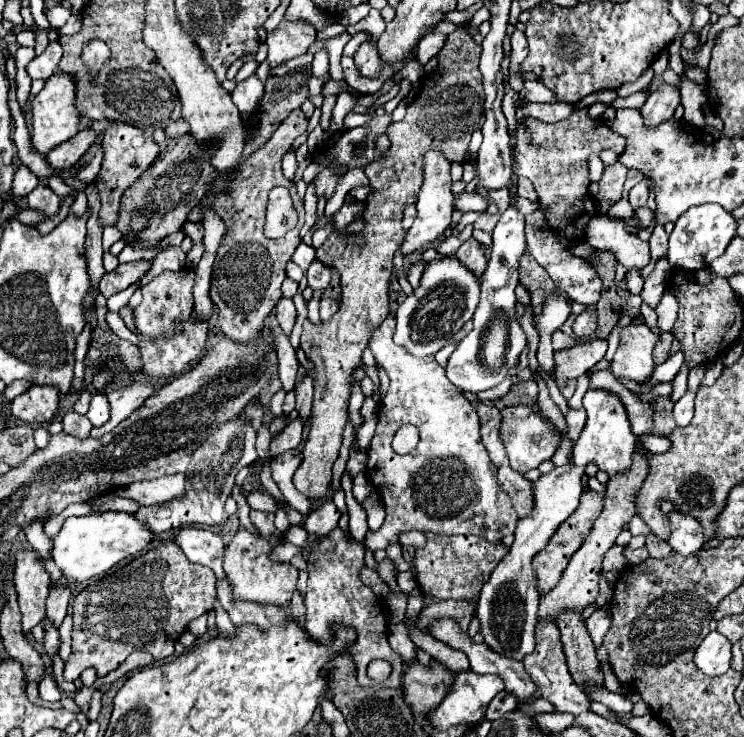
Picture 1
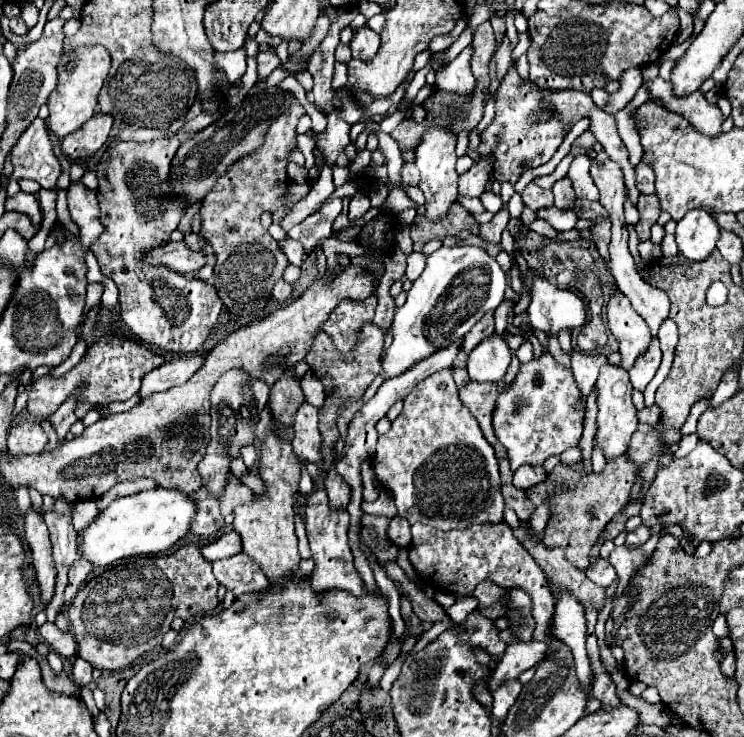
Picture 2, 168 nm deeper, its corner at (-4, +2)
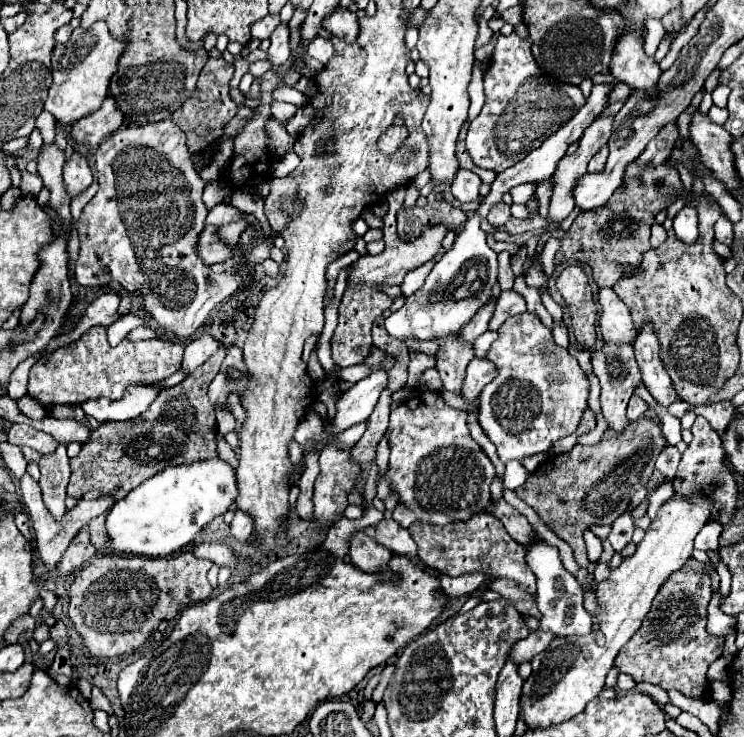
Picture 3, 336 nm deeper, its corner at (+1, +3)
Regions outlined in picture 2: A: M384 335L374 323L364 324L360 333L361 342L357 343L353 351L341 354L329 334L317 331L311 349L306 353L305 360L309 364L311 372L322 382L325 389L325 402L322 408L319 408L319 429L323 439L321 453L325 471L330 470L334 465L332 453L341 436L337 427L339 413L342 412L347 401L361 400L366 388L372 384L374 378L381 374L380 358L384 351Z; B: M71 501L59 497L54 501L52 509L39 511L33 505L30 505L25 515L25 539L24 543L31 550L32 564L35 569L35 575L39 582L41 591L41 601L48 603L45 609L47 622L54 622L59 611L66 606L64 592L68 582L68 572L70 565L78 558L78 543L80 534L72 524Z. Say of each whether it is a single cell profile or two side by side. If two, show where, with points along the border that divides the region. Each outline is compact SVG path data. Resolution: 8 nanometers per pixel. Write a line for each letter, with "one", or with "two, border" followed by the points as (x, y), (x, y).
A: one
B: two, border (42, 512), (52, 549), (52, 560), (56, 568), (54, 591), (48, 603)

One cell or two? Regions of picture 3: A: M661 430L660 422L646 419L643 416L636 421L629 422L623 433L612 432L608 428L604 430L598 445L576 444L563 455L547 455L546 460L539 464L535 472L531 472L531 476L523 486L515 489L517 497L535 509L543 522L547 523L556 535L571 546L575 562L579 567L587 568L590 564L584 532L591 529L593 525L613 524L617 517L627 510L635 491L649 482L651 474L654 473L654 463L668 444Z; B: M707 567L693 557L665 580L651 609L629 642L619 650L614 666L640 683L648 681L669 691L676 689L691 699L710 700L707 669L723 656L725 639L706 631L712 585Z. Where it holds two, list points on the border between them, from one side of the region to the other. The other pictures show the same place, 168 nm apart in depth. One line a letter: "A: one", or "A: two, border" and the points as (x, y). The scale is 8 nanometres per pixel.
A: one
B: one

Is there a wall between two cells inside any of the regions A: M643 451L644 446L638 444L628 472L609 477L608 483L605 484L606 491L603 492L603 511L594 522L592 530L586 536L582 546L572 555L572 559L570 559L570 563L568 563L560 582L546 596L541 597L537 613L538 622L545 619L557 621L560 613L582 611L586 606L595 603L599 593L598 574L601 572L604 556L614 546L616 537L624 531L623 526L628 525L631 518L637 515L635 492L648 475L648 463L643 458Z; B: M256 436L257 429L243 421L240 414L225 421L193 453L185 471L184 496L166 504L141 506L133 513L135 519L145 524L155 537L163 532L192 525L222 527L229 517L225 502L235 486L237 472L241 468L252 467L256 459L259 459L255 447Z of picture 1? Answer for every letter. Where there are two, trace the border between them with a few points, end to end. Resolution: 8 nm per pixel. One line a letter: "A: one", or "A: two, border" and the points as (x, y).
A: one
B: one

